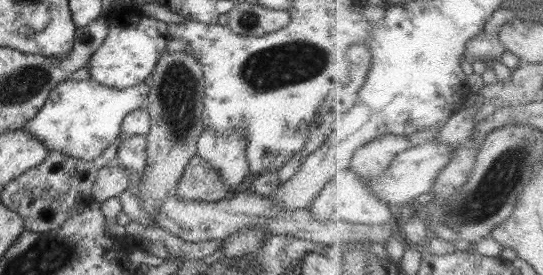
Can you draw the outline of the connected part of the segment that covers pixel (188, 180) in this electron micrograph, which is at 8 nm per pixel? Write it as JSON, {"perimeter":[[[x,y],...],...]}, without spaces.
{"perimeter":[[[197,154],[189,159],[175,190],[179,200],[203,202],[217,202],[231,191],[218,170]]]}

